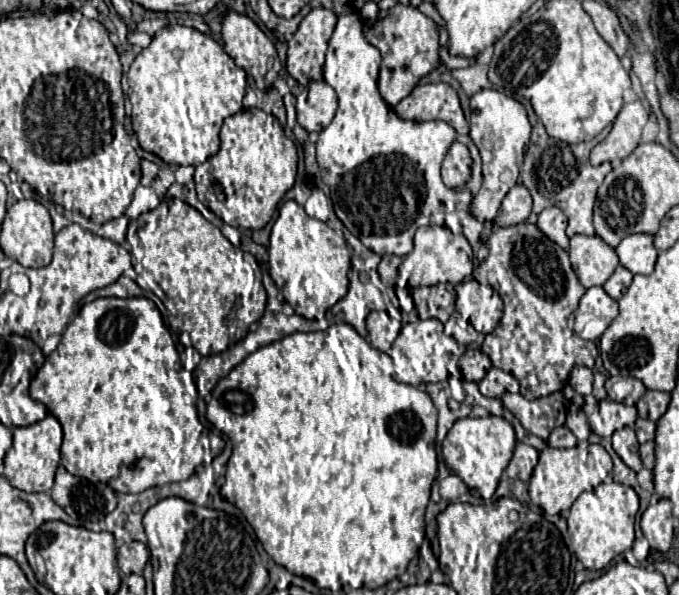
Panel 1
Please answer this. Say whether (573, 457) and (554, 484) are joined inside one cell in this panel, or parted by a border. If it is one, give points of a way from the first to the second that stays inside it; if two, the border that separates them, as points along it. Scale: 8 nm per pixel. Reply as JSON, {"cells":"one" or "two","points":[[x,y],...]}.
{"cells":"one","points":[[556,465]]}

